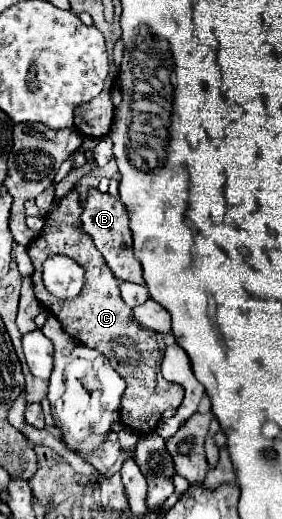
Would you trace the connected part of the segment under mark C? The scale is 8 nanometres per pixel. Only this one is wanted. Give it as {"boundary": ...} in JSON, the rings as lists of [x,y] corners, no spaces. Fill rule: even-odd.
{"boundary":[[[74,189],[60,201],[54,201],[44,217],[46,225],[42,233],[28,245],[28,255],[34,265],[32,275],[34,293],[36,299],[60,321],[64,333],[108,357],[112,369],[118,371],[120,377],[126,381],[126,391],[120,401],[120,421],[138,433],[150,433],[156,429],[162,411],[170,407],[172,409],[180,407],[184,399],[184,389],[180,385],[160,385],[158,375],[160,375],[160,361],[164,357],[164,339],[160,333],[142,327],[134,319],[132,309],[122,301],[118,279],[106,265],[100,251],[94,247],[92,237],[82,231],[78,203],[80,195]],[[52,255],[66,255],[84,269],[84,287],[78,297],[58,299],[46,291],[40,271],[42,263]]]}

